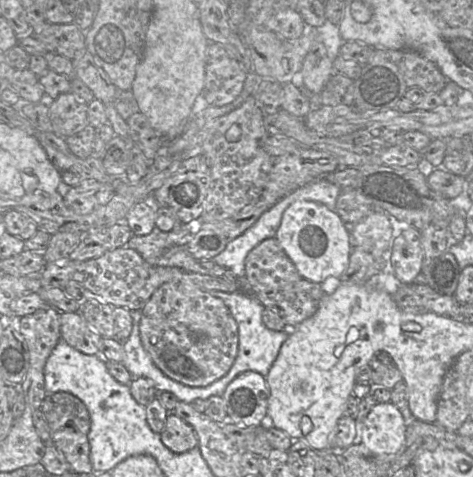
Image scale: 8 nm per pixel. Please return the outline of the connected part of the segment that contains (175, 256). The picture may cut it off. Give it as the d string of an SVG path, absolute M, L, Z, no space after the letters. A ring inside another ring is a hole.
M182 224L176 227L174 226L173 231L163 232L156 228L151 233L145 236L132 235L127 247L136 250L140 256L150 265L158 267L175 267L187 272L195 272L207 275L220 276L226 274L226 270L220 266L214 266L213 268L205 268L202 266L202 261L198 261L192 257L188 252L186 244L179 244L179 240L182 238L181 235L177 235L177 231L182 228Z

